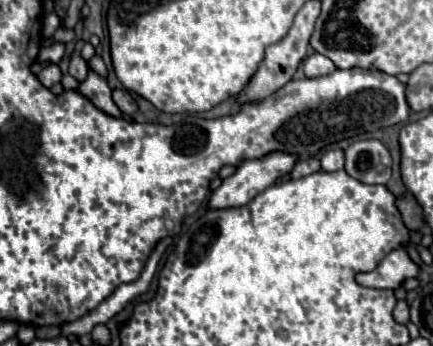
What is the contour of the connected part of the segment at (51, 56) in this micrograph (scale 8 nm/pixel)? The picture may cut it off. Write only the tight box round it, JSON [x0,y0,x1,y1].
[37,43,64,64]

